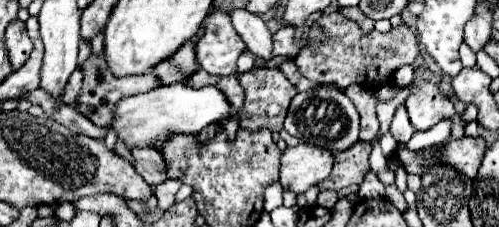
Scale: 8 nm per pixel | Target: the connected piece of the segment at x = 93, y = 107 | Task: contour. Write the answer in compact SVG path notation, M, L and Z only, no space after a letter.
M90 56L84 64L82 64L82 72L84 72L84 84L82 84L82 92L80 92L80 112L92 120L98 126L108 128L110 126L110 118L112 118L112 108L114 104L128 94L138 94L138 92L148 92L156 86L160 86L160 78L156 74L142 74L142 76L124 76L124 78L112 78L112 74L106 68L106 60L104 56Z

